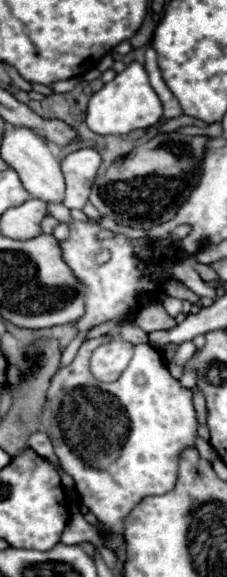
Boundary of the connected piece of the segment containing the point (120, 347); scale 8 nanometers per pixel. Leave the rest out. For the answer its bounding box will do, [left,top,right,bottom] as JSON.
[92,334,132,382]

